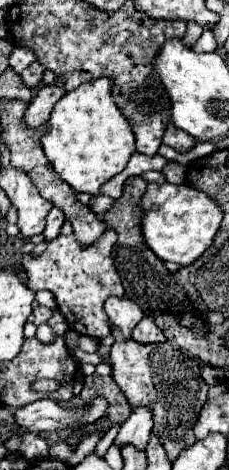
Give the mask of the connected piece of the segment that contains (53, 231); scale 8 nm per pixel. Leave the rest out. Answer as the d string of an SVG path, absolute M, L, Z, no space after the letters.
M54 207L54 209L48 213L46 229L44 229L44 233L42 233L42 235L44 235L48 241L52 241L52 239L58 235L58 231L60 231L62 223L64 223L64 213L62 213L58 207Z

